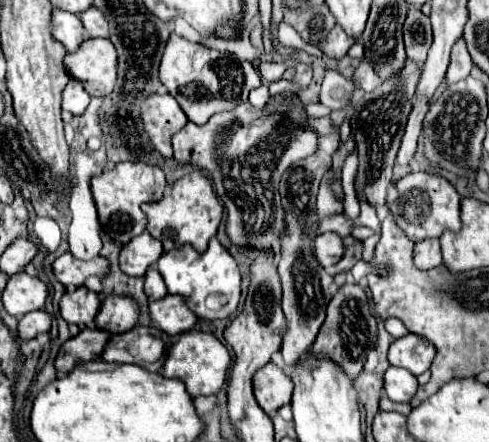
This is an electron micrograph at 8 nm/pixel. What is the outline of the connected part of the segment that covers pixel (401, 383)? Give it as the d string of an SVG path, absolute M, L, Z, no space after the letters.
M388 367L388 371L384 373L384 391L392 401L408 403L416 389L418 381L410 371L402 367Z

